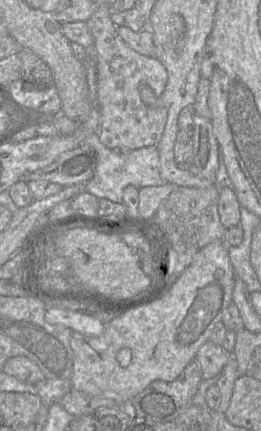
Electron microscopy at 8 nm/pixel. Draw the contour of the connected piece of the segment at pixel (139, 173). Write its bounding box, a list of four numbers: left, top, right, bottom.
[82,133,168,203]

